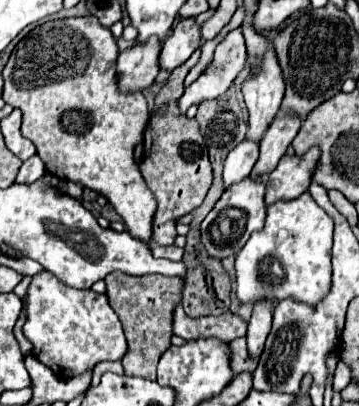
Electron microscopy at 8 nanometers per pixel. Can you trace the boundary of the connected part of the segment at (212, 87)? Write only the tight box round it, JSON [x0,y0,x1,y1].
[177,26,247,114]

